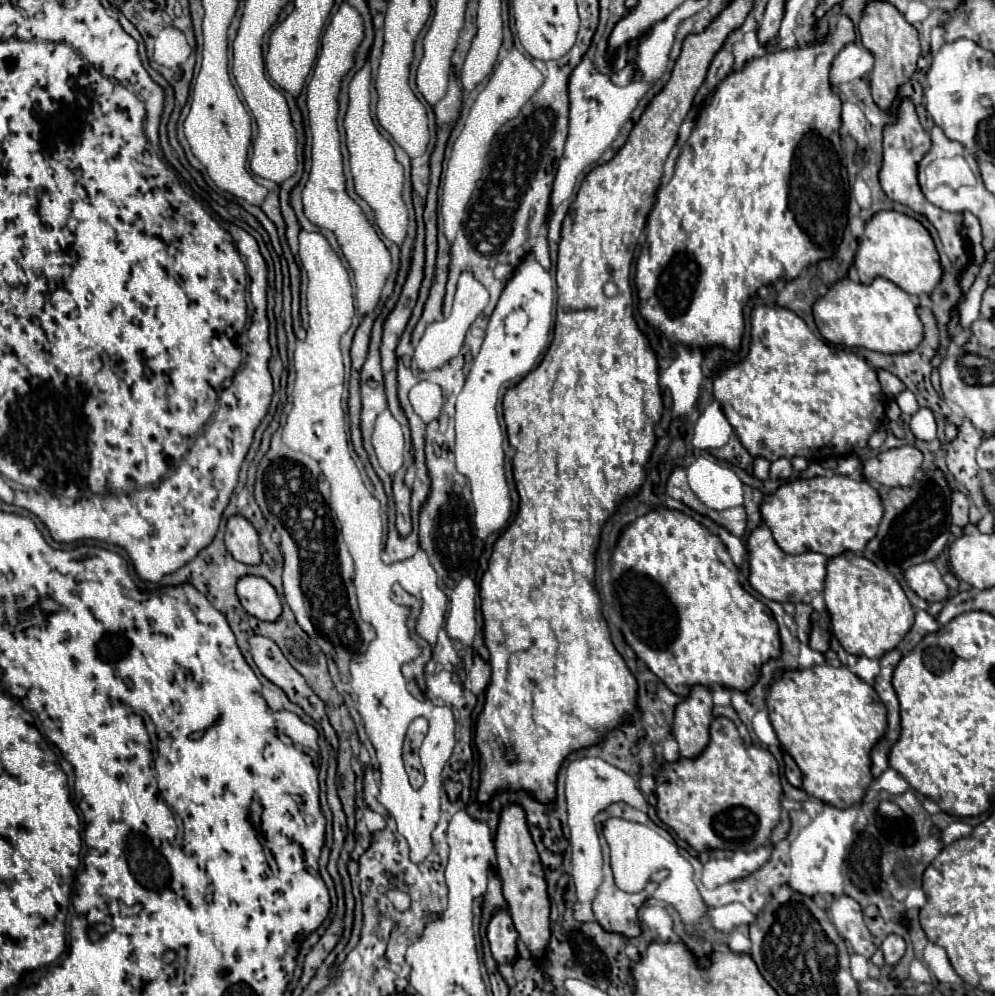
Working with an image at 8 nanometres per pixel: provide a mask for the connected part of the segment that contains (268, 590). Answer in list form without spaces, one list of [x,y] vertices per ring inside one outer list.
[[[262,576],[240,578],[236,584],[236,594],[244,610],[260,620],[274,622],[282,612],[282,604],[274,586]]]

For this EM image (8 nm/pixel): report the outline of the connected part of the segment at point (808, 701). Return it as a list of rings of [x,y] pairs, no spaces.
[[[824,662],[804,670],[784,670],[782,676],[770,684],[766,708],[782,748],[802,770],[804,792],[838,808],[860,804],[868,784],[874,780],[870,774],[870,750],[886,730],[886,706],[880,702],[876,690],[846,666],[834,668]]]

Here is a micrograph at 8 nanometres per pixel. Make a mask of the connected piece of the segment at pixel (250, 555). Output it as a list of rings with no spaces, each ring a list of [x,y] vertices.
[[[240,514],[228,518],[226,524],[226,548],[230,554],[244,564],[258,564],[260,550],[258,550],[258,532],[256,528]]]

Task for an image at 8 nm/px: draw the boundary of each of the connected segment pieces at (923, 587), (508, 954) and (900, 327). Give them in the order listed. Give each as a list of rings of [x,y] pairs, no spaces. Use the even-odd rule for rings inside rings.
[[[922,562],[916,566],[910,566],[904,572],[904,578],[908,586],[924,600],[928,602],[938,602],[948,596],[948,588],[942,580],[942,574],[938,572],[934,562]]]
[[[496,908],[488,928],[486,928],[486,936],[492,948],[492,956],[494,960],[504,960],[504,962],[512,962],[516,956],[516,942],[518,942],[518,932],[514,928],[512,916],[508,914],[508,910],[504,908]]]
[[[880,276],[874,278],[872,284],[852,282],[850,278],[834,282],[828,292],[816,300],[814,320],[820,334],[832,344],[864,346],[884,354],[910,352],[924,338],[922,322],[912,298],[900,286]]]

